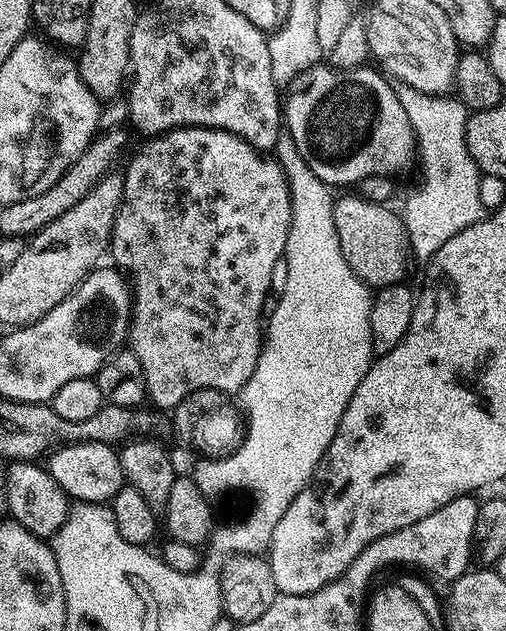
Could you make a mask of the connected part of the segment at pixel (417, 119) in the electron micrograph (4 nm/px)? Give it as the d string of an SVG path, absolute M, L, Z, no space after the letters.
M396 81L394 88L398 103L402 103L402 111L406 111L406 119L410 119L410 127L416 136L418 165L421 170L427 165L440 165L440 161L448 161L448 165L476 165L466 147L466 123L470 110L459 96L423 93L402 81Z

